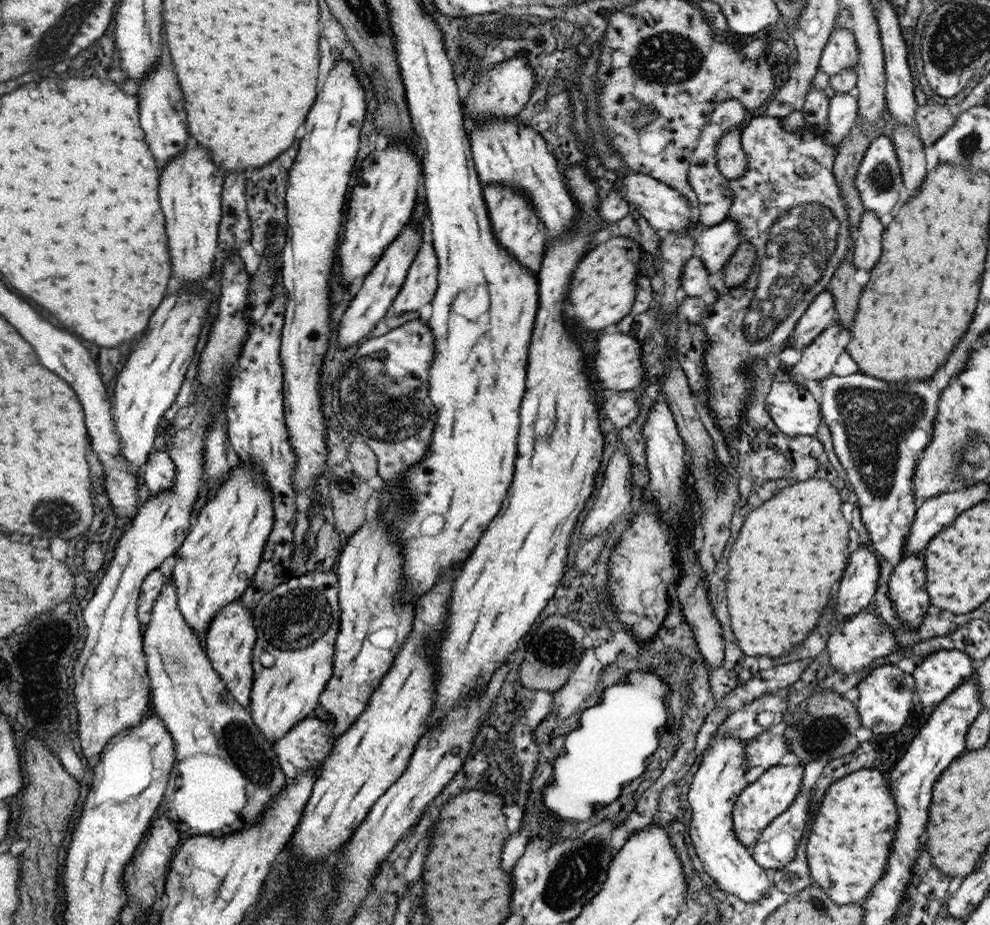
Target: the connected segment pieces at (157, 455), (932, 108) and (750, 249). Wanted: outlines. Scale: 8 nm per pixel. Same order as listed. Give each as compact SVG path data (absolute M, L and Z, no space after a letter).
M166 451L152 452L143 473L150 497L171 491L175 479L175 464Z
M929 102L915 110L915 129L924 146L933 145L955 123L949 105Z
M743 241L738 250L730 257L724 270L724 284L728 289L740 287L746 282L754 266L757 254L751 242Z

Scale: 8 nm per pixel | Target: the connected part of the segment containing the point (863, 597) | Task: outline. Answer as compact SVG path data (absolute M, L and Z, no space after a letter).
M858 545L842 578L834 626L874 604L880 579L880 563L868 545Z

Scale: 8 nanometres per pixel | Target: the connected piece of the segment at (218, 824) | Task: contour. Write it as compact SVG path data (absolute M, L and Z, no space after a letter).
M165 575L166 583L153 606L144 636L152 704L173 736L177 751L177 762L169 776L168 790L161 810L173 821L180 833L185 833L185 837L224 837L253 824L260 817L262 808L269 808L268 803L272 803L272 798L286 787L288 779L278 764L273 744L265 739L261 729L254 724L252 712L229 694L225 681L213 667L204 646L200 645L199 637L189 627L181 612L173 576Z

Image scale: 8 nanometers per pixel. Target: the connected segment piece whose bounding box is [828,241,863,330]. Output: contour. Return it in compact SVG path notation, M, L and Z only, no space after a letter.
M849 242L849 251L833 272L828 290L834 296L834 308L838 314L836 324L840 324L842 328L851 330L854 323L854 316L858 310L858 298L860 298L860 290L862 286L855 279L857 266L854 260L855 243Z

